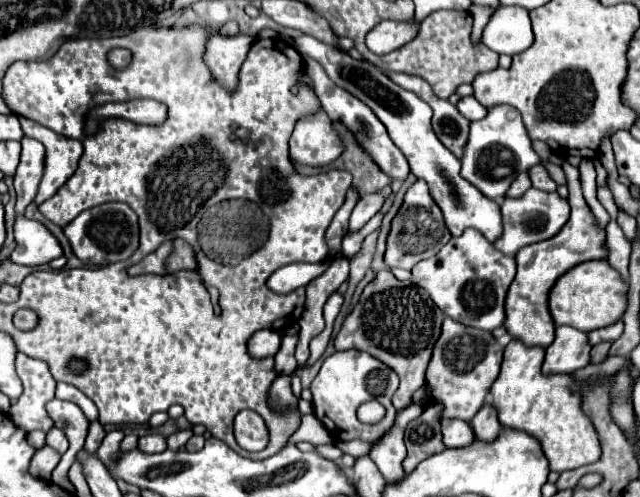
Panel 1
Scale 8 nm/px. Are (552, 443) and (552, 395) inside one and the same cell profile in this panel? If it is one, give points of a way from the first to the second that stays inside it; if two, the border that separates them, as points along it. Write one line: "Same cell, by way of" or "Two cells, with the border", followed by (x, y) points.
Same cell, by way of (554, 410)

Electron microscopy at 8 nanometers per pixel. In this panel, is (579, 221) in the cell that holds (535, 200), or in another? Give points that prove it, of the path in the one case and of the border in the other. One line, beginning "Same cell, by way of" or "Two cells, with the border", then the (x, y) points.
Two cells, with the border (514, 256), (527, 245), (546, 241), (559, 234), (559, 231), (562, 230), (570, 217), (570, 205), (567, 198)

